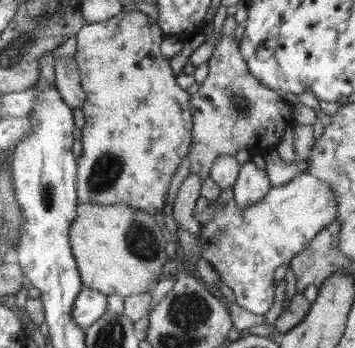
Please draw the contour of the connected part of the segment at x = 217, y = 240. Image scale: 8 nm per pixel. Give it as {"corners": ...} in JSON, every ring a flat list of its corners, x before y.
{"corners":[[309,172,299,174,288,184,272,187,268,196,260,203,250,208,240,208,233,199,224,206,212,208,214,218,202,224,197,236,200,243,202,259,207,260,218,273,219,280,228,288,232,288,236,302,252,314,265,315,274,304,275,285,272,283,274,273,281,265,291,263,301,251,311,243,311,240,328,224,338,218,338,203,332,186,312,176]]}

